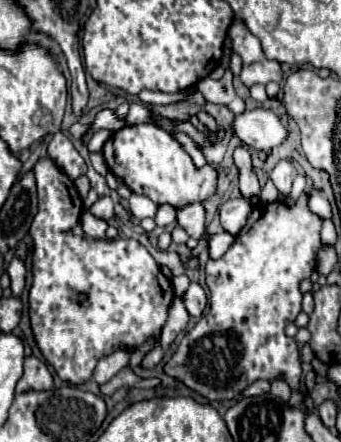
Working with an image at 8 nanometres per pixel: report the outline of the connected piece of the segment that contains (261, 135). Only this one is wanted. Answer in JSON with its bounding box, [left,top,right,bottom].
[232,108,288,150]

